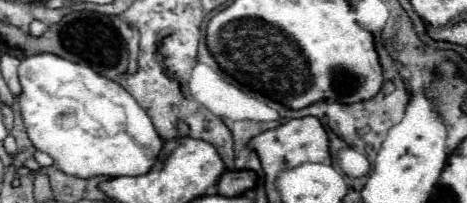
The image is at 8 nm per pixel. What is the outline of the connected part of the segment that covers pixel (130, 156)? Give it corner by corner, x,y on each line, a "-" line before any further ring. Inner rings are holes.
38,53
22,59
18,67
18,77
22,83
20,109
30,141
38,151
48,153
54,165
68,175
90,179
90,177
122,177
122,175
146,175
162,147
164,141
156,133
148,113
126,93
122,85
106,77
98,77
88,65
78,65
66,61
54,53

